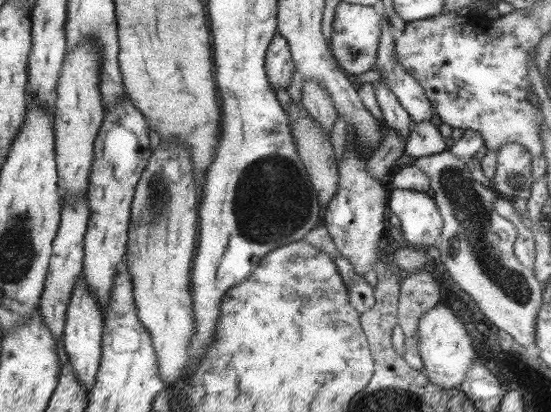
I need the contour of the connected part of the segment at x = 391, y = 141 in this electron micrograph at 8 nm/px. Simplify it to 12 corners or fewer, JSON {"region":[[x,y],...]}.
{"region":[[386,126],[384,140],[366,160],[367,174],[387,181],[403,155],[404,139]]}

